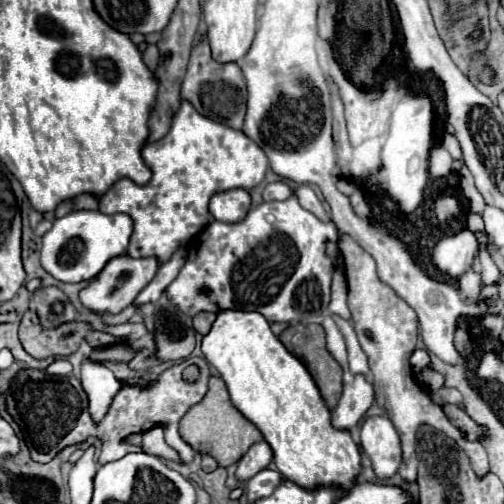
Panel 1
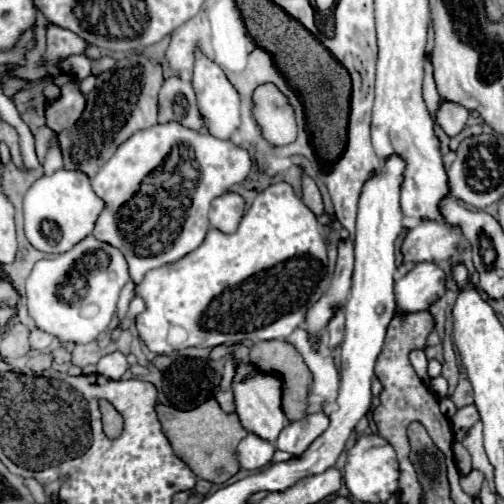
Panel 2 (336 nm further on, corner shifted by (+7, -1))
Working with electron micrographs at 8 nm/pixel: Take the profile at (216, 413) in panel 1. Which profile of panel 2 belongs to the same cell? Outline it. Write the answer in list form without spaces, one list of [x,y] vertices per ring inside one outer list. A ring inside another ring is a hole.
[[[208,398],[204,404],[192,410],[178,410],[172,406],[158,404],[156,412],[158,412],[158,420],[162,422],[162,432],[170,440],[174,454],[180,460],[184,460],[184,464],[188,464],[198,478],[210,480],[214,484],[222,484],[240,470],[236,458],[236,446],[248,432],[242,428],[238,416],[226,414],[214,398]]]

